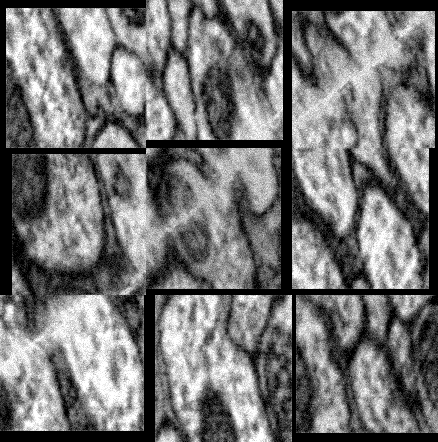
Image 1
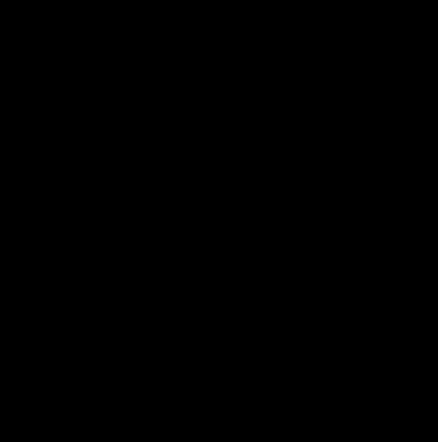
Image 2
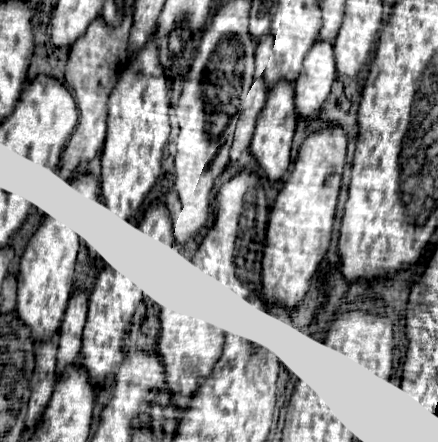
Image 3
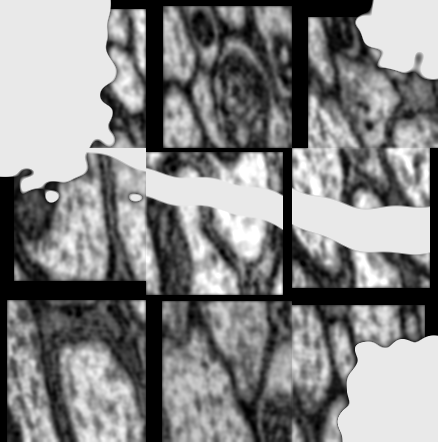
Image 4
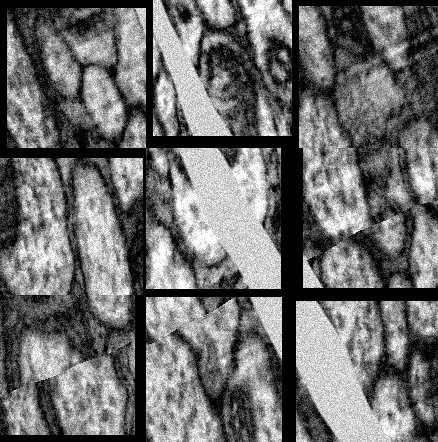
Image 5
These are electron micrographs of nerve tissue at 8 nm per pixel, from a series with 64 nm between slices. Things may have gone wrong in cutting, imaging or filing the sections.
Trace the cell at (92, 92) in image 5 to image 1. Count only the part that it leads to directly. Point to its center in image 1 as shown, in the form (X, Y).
(129, 75)

